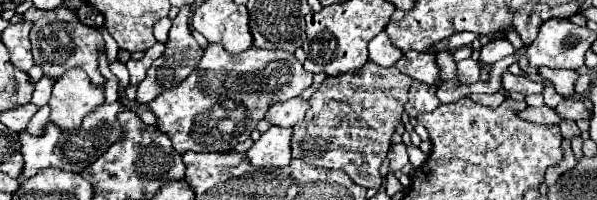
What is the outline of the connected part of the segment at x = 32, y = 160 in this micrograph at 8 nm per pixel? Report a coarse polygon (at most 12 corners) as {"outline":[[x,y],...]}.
{"outline":[[121,103],[101,105],[67,137],[49,123],[23,131],[23,179],[81,173],[119,139]]}

